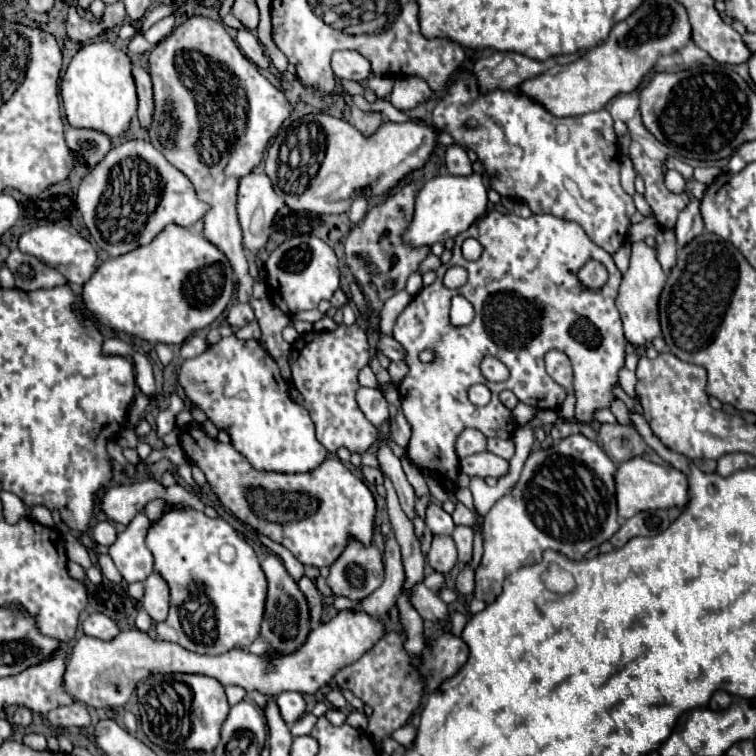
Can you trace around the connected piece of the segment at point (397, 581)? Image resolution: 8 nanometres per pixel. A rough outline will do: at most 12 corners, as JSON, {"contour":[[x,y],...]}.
{"contour":[[390,533],[386,579],[358,609],[386,619],[404,585],[402,553]]}

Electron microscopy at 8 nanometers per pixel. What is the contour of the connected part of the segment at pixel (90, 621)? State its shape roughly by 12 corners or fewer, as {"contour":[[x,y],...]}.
{"contour":[[92,613],[84,621],[86,635],[104,639],[120,633],[104,613]]}

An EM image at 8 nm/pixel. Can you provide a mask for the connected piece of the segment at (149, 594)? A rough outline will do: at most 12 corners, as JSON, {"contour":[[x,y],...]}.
{"contour":[[158,573],[144,581],[142,605],[154,623],[166,619],[170,593]]}

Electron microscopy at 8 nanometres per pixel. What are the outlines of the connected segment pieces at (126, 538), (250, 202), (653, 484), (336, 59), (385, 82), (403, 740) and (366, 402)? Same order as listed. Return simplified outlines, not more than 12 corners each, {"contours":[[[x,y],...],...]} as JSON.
{"contours":[[[138,513],[110,545],[124,581],[144,581],[154,559],[144,543],[150,519]],[[266,173],[240,179],[244,247],[266,249],[280,207]],[[642,457],[618,465],[620,519],[688,505],[688,479]],[[336,51],[332,69],[338,79],[366,81],[370,61],[358,51]],[[390,75],[368,79],[368,87],[378,97],[388,97],[394,85]],[[404,725],[392,733],[400,745],[414,741],[414,725]],[[360,387],[356,393],[366,419],[380,427],[390,409],[384,391]]]}

